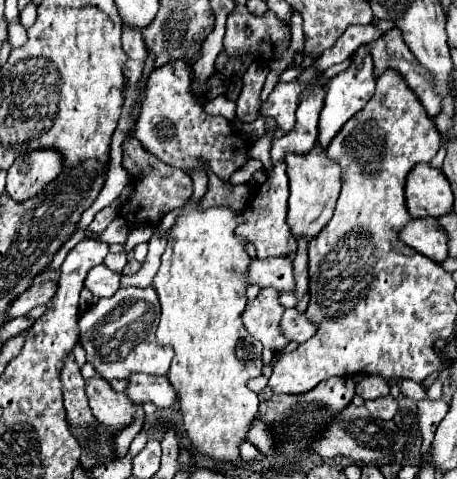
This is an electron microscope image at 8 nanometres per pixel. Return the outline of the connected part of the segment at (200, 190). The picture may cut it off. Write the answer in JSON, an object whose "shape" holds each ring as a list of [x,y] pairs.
{"shape":[[[193,170],[191,173],[191,178],[193,181],[193,194],[190,199],[200,199],[207,191],[208,176],[204,171]]]}

